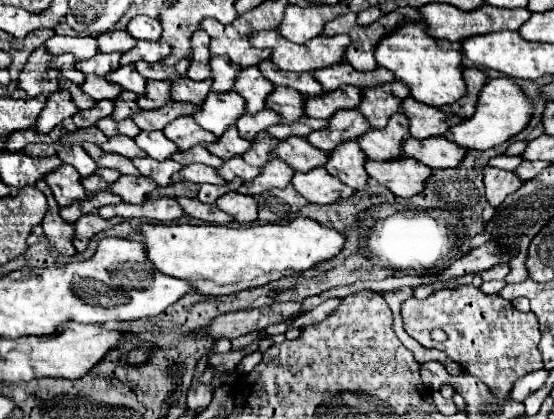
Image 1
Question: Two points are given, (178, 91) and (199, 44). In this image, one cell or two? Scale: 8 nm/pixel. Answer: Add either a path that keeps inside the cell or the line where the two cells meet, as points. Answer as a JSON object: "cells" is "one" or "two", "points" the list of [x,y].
{"cells":"two","points":[[186,75],[188,75],[188,78],[197,81],[207,80],[208,78],[211,78]]}

